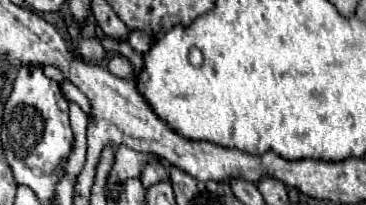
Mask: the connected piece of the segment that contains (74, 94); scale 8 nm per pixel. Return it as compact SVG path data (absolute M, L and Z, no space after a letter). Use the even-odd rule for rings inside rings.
M68 80L60 82L60 92L64 94L64 98L66 98L68 102L76 102L76 104L88 114L88 98L86 98L72 82L68 82Z

